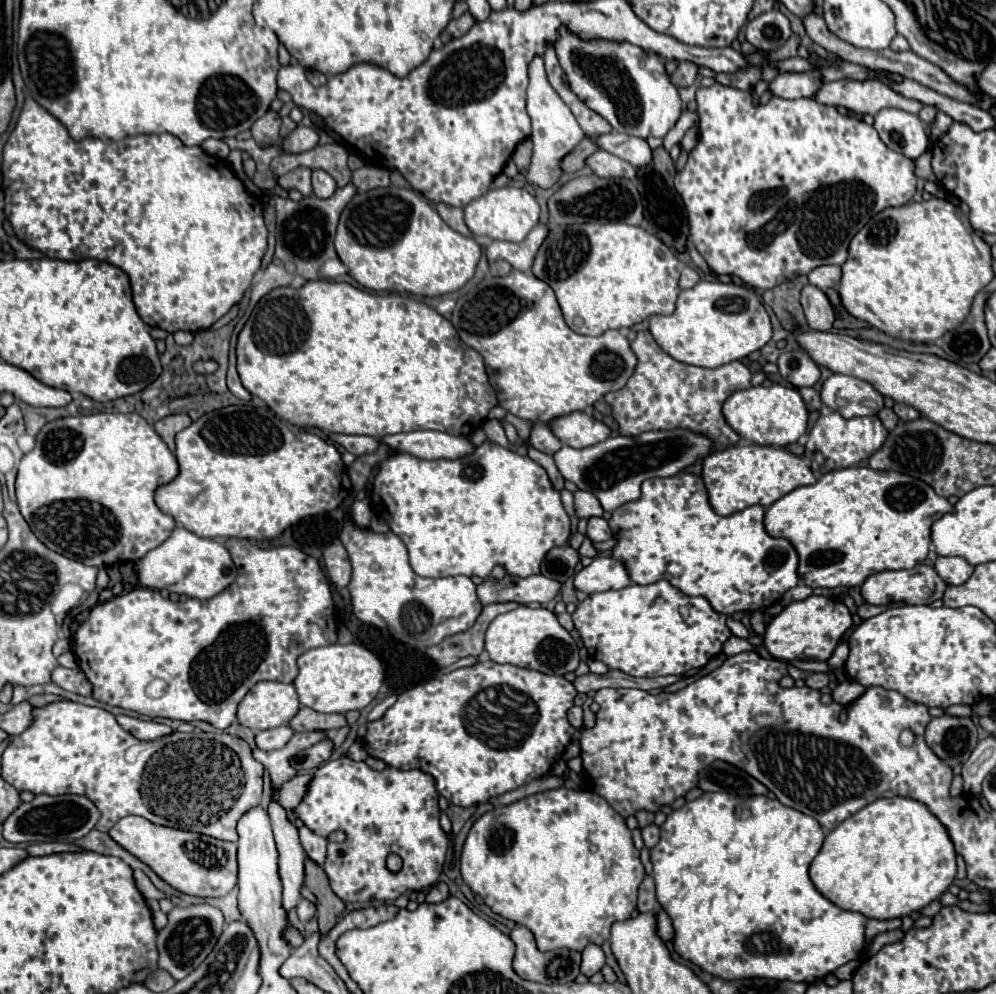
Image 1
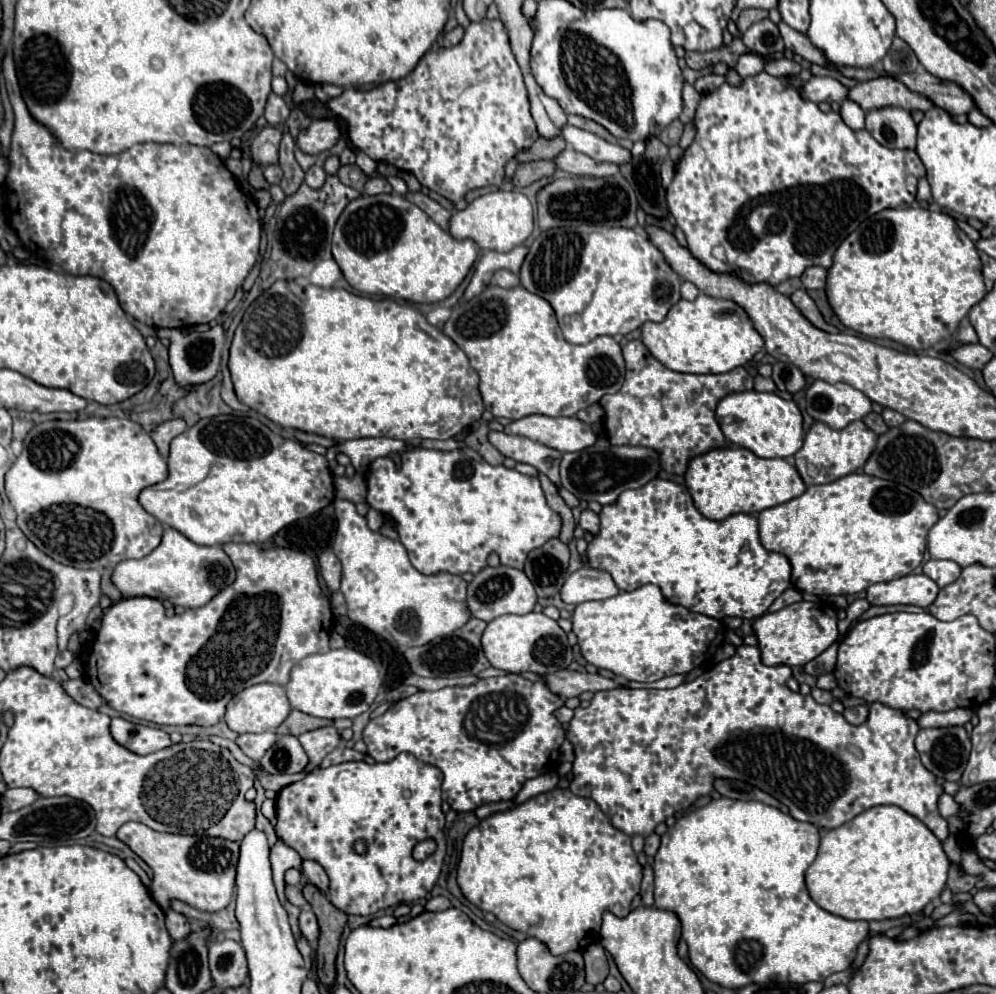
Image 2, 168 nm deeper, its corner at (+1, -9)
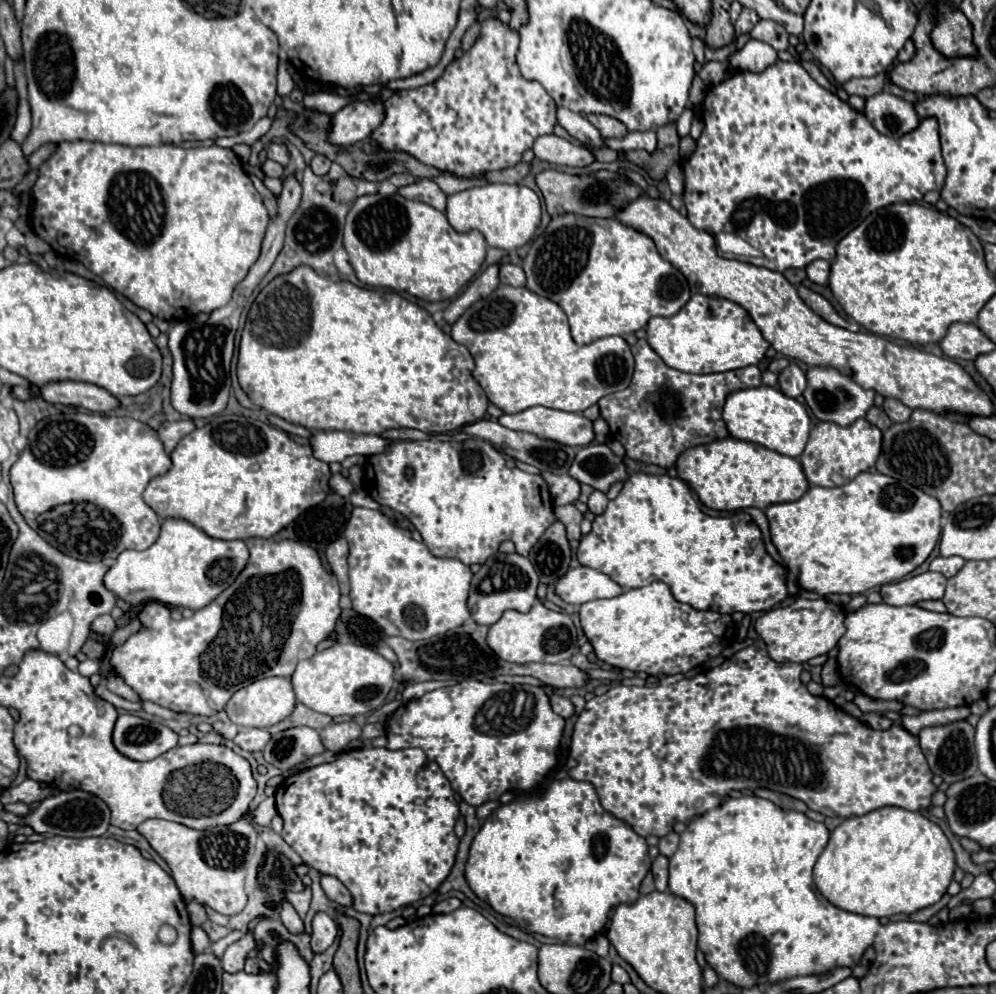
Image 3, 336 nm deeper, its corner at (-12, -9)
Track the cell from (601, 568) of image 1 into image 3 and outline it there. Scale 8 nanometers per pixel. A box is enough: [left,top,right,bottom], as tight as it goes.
[554,565,622,605]

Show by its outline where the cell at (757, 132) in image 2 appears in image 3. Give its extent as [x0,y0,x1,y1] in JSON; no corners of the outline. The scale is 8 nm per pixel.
[682,61,946,271]

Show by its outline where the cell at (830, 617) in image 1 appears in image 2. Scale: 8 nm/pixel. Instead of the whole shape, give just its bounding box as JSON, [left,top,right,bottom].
[755,603,839,667]

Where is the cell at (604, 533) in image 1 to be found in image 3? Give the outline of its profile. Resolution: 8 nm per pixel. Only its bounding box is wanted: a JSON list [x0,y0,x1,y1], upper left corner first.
[586,491,608,515]

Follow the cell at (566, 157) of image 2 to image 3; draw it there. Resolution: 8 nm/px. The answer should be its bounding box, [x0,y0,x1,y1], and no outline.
[532,133,594,167]

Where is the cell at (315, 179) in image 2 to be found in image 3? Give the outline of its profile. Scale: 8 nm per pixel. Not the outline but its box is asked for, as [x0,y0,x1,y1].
[310,155,330,175]

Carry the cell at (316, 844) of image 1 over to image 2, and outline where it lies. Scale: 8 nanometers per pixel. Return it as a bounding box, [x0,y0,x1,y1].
[301,859,329,893]

